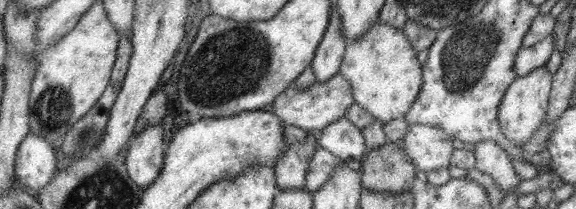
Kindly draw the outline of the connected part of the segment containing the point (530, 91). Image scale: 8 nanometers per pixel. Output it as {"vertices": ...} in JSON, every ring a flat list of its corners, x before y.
{"vertices":[[541,66,527,75,517,76,507,88,500,103,498,120,502,132,514,144,521,146,521,143,528,141,546,119,553,76,547,66]]}

